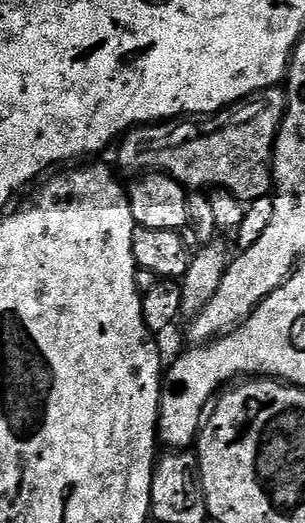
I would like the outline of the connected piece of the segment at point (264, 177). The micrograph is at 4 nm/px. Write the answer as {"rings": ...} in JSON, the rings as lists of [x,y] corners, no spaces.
{"rings":[[[274,88],[261,90],[252,98],[212,115],[211,122],[217,126],[209,127],[205,120],[138,126],[124,135],[116,165],[130,170],[133,176],[161,171],[186,188],[230,190],[248,204],[266,197],[274,189],[273,149],[286,109],[286,91]]]}

